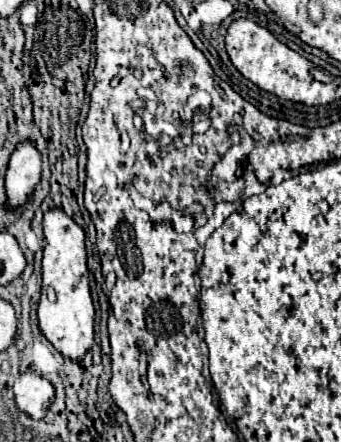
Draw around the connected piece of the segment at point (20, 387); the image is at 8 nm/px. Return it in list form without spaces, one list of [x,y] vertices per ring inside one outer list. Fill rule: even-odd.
[[[33,372],[21,374],[13,390],[15,390],[15,402],[19,410],[31,414],[31,418],[43,418],[55,398],[53,384]]]

